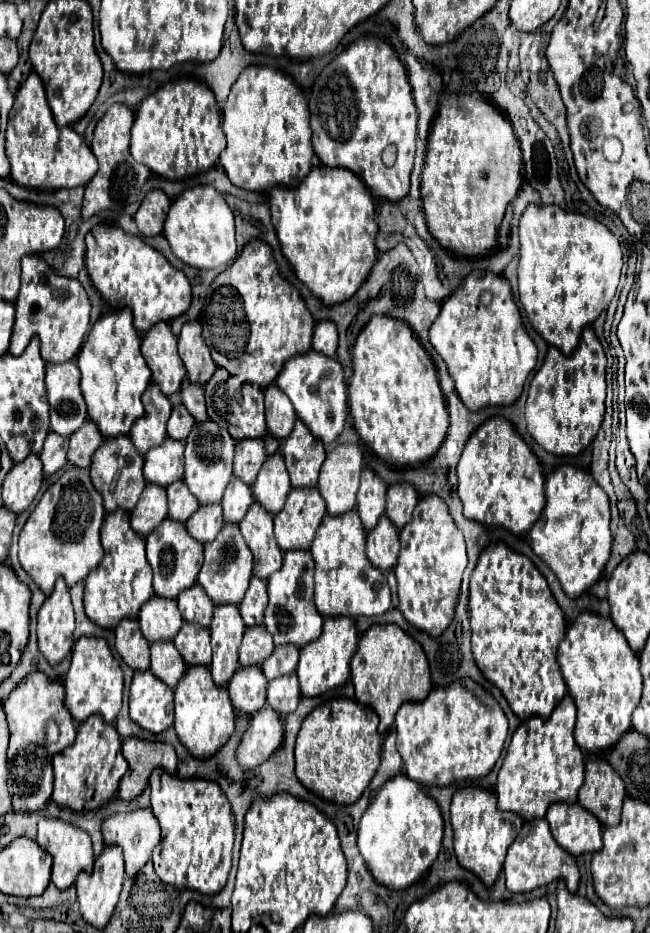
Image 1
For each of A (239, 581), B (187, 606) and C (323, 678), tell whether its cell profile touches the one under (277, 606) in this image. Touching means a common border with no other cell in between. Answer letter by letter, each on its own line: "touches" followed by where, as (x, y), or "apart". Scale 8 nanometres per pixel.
A: apart
B: apart
C: touches (317, 637)

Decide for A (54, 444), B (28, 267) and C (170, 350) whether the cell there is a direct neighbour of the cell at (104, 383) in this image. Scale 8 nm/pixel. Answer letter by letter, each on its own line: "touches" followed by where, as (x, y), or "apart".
A: apart
B: touches (83, 342)
C: touches (143, 358)

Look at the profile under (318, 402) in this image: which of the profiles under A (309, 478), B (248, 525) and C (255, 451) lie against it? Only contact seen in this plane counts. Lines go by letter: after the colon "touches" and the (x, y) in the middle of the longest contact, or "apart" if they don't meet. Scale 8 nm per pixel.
A: touches (311, 431)
B: apart
C: apart

